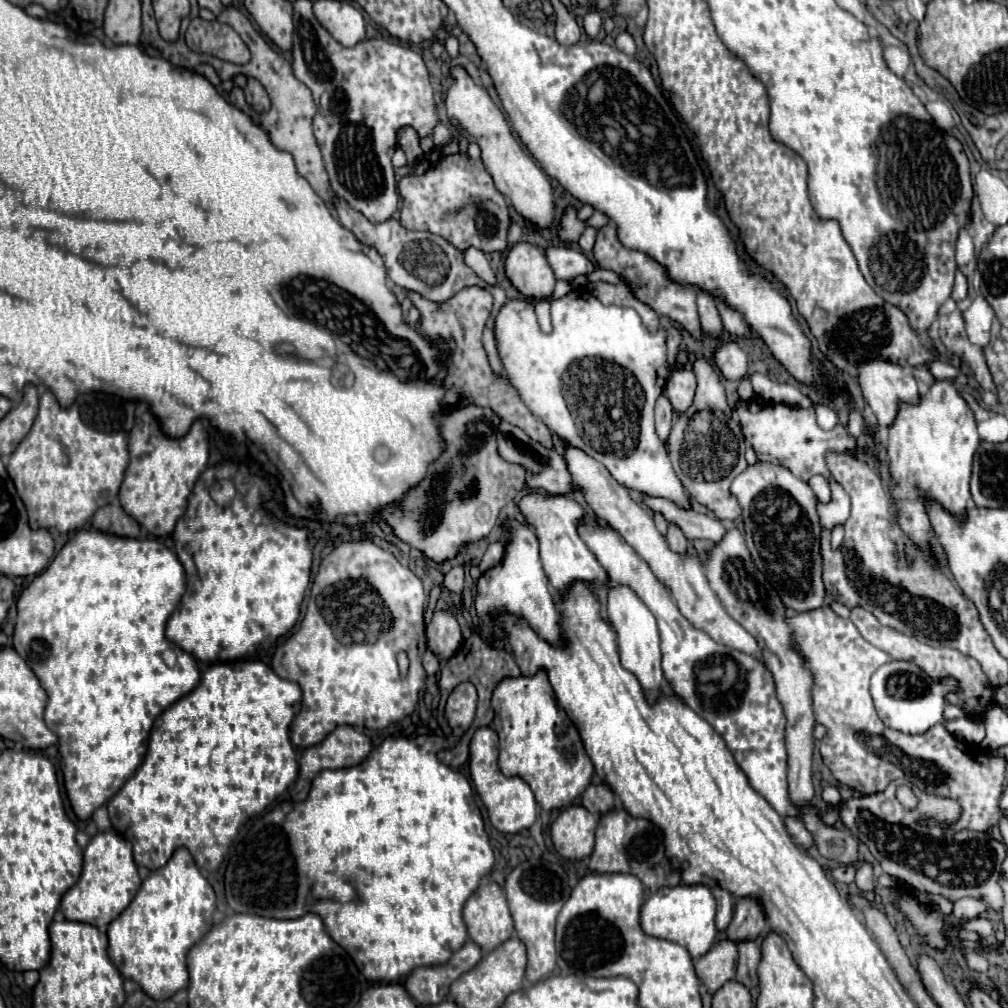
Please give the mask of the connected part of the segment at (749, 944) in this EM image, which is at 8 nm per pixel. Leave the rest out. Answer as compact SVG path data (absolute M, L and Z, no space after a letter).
M736 941L740 959L738 959L738 971L736 971L736 981L744 983L746 987L758 985L758 963L760 963L760 947L756 941Z

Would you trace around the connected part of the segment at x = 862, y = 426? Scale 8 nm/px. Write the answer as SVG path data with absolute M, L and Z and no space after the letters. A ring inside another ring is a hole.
M850 411L848 413L848 431L852 437L860 437L866 431L866 421L860 411Z

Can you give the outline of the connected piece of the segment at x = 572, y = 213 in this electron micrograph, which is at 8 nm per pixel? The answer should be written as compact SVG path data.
M566 207L562 213L562 219L558 223L558 237L564 243L576 243L580 235L586 229L586 221L578 219L578 209L576 207Z

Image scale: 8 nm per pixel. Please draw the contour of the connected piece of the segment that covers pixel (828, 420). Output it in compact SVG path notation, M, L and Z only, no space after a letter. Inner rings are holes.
M814 405L814 411L816 411L816 419L818 419L818 425L822 427L822 429L832 429L836 423L838 423L838 419L834 419L834 423L832 423L832 411L830 411L830 407L826 407L826 405Z

